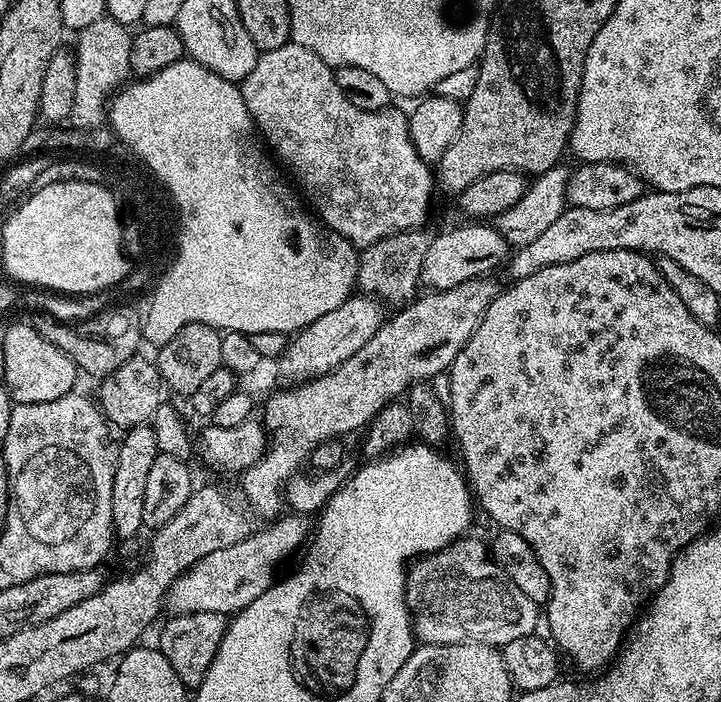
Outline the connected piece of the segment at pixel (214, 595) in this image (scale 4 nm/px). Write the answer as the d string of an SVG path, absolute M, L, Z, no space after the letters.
M284 514L269 527L273 527L269 532L253 531L234 546L214 550L214 554L208 554L206 558L199 560L173 582L166 597L167 607L169 609L172 607L171 611L176 614L182 612L235 614L250 606L250 602L254 602L258 594L262 594L273 584L277 575L276 567L291 552L299 553L302 545L309 539L310 524L304 520L307 519L300 514Z

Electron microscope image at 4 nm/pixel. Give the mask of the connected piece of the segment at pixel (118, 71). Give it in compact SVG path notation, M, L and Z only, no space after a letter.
M111 18L101 20L94 28L83 28L75 37L74 55L78 83L74 89L74 110L70 110L68 115L71 127L80 132L88 132L105 123L114 93L130 76L132 38L133 33L125 25Z

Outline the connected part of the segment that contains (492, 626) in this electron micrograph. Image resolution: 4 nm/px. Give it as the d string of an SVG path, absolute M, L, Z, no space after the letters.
M458 539L435 554L419 557L409 567L408 581L404 583L404 601L408 603L408 610L412 613L412 631L415 639L420 644L491 644L493 646L503 646L514 642L514 638L533 635L537 631L536 612L538 612L538 605L530 602L530 598L526 598L526 594L522 594L522 590L518 590L518 586L511 584L502 574L502 570L498 570L498 566L492 561L489 545L485 541L483 544L480 540L468 539Z

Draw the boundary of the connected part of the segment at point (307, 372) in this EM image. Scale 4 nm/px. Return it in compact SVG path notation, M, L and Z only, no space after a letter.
M363 294L349 296L342 306L338 306L338 310L322 314L322 318L310 322L289 339L284 353L278 357L280 372L288 379L285 381L303 382L332 372L339 364L346 362L346 358L354 358L354 354L358 354L358 350L362 350L374 334L378 334L385 319L386 308L381 301Z

